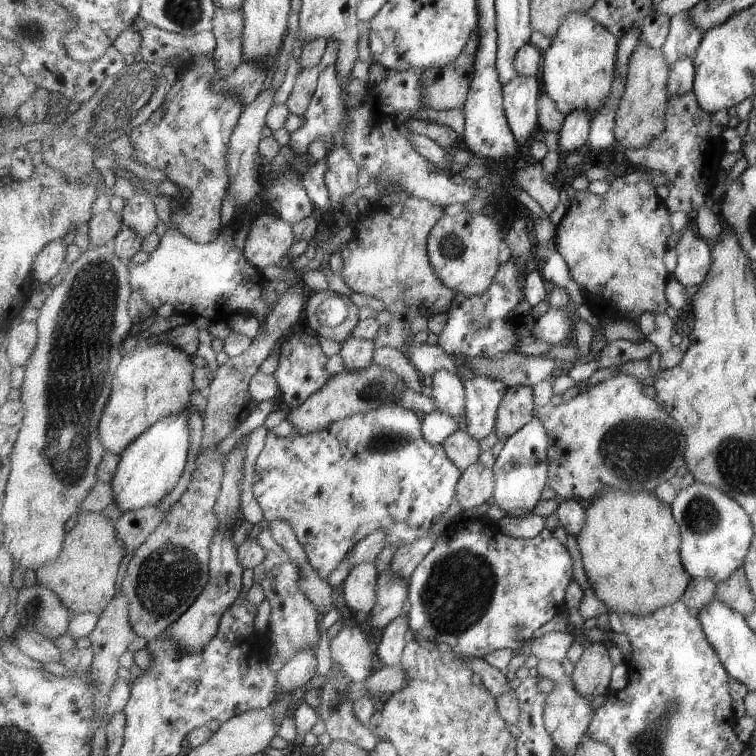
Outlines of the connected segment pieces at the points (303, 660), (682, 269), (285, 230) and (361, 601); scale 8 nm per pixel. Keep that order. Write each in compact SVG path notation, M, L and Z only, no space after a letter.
M313 650L300 651L279 671L279 695L306 687L317 674L317 656Z
M690 226L681 231L676 250L678 254L678 266L673 275L676 280L695 291L703 282L713 265L712 246L701 236L697 238Z
M263 214L250 225L250 232L244 245L247 260L259 270L267 266L278 266L289 254L289 248L296 242L293 228L287 220L273 214Z
M361 562L350 570L343 584L346 609L355 613L364 612L369 616L378 603L379 578L373 562Z

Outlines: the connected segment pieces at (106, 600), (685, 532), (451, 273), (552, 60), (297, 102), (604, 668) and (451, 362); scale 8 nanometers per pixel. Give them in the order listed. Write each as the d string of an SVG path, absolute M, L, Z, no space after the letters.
M79 512L77 524L67 534L66 544L55 564L45 564L36 571L38 584L53 590L74 614L102 613L117 594L119 566L127 548L118 537L116 523L104 512Z
M694 481L691 486L679 491L671 507L674 510L675 521L682 530L682 562L693 581L710 579L715 584L725 582L746 564L747 554L754 543L754 522L734 497L711 484Z
M462 211L456 216L444 216L431 230L429 253L435 272L457 293L463 292L469 297L481 296L494 284L498 275L499 252L506 246L507 227L501 220L487 216L483 212Z
M571 12L559 28L557 35L553 38L550 47L543 53L541 65L542 84L544 93L548 95L562 110L566 116L575 111L575 108L585 108L589 111L599 111L603 104L607 103L607 98L611 96L614 88L615 76L618 75L618 49L619 38L614 33L589 16L585 12Z
M320 67L303 69L299 72L294 89L285 103L292 115L303 117L307 114L323 72L324 70Z
M603 642L591 643L585 649L583 657L579 662L575 664L575 669L572 676L574 677L575 688L579 690L582 694L585 694L587 698L599 698L599 696L608 696L612 694L609 686L611 686L611 672L615 668L613 660L611 660L611 654L607 649L607 644L602 644Z
M411 339L411 343L407 346L406 354L422 375L427 376L429 374L433 378L435 372L441 370L441 368L459 375L457 360L451 354L445 352L438 344L435 346L431 346L426 342L419 344Z

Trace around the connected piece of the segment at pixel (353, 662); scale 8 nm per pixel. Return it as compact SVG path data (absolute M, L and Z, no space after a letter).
M360 626L343 628L330 642L332 661L341 666L341 670L354 683L363 683L373 672L373 650L367 636Z

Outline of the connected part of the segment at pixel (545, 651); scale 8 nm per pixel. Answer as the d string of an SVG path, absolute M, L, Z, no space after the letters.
M549 632L531 642L530 651L539 660L562 662L575 641L575 636L570 632Z

